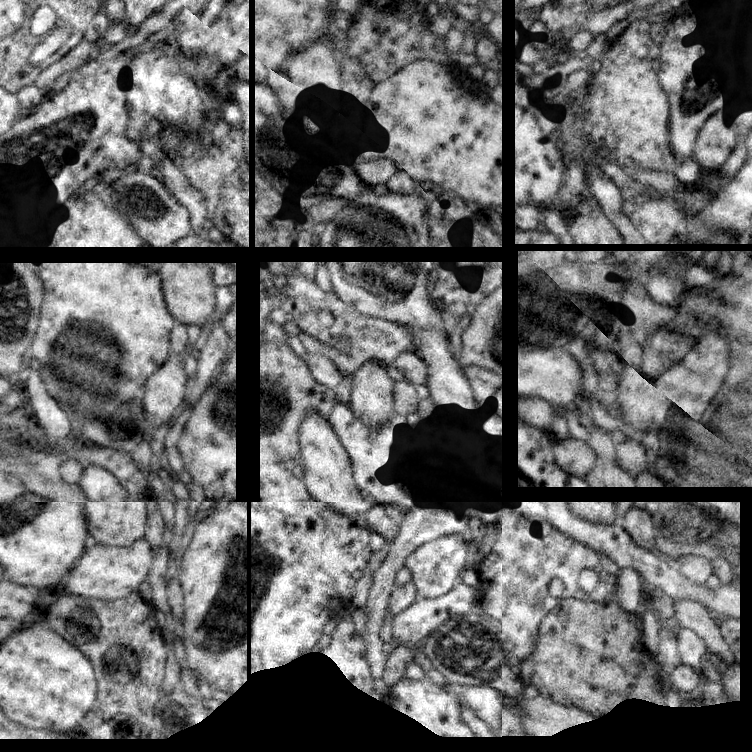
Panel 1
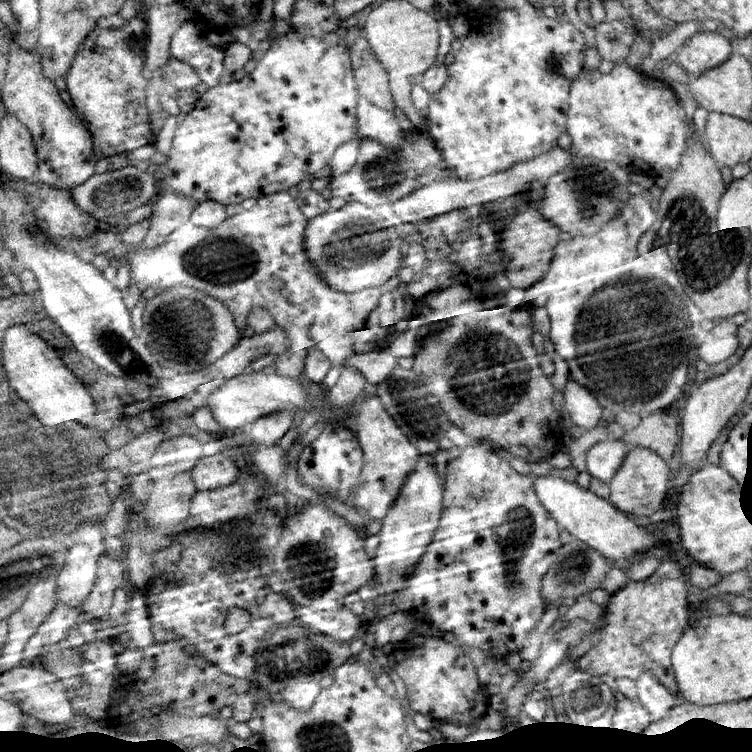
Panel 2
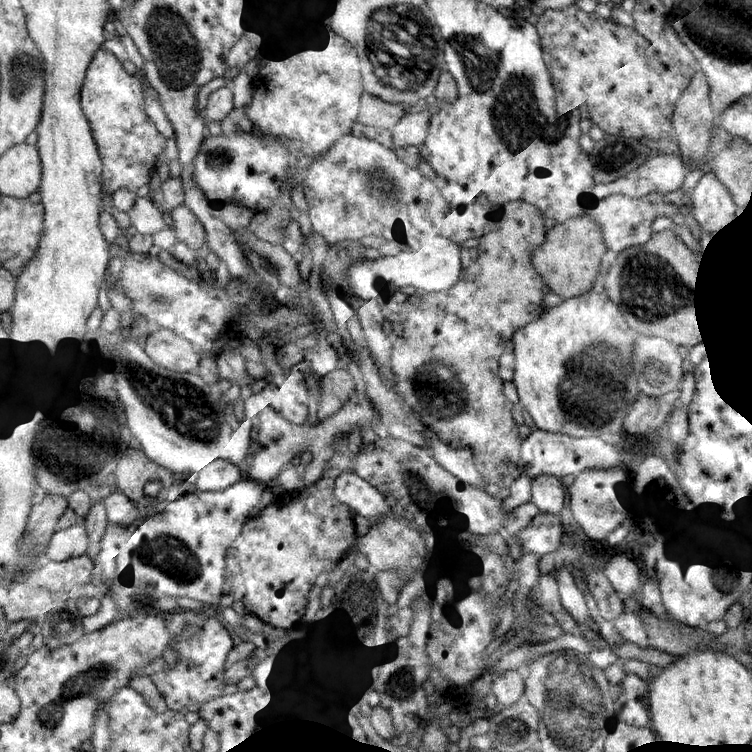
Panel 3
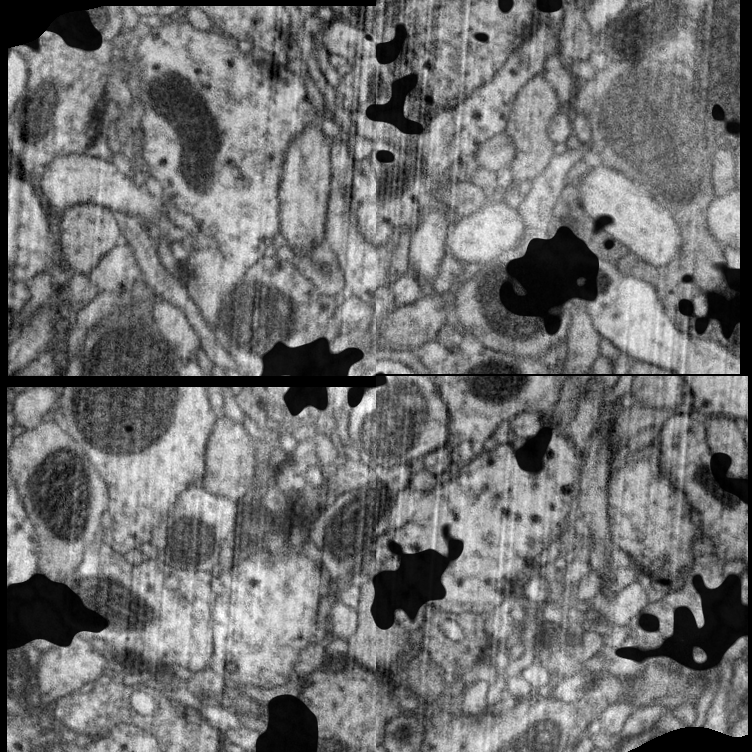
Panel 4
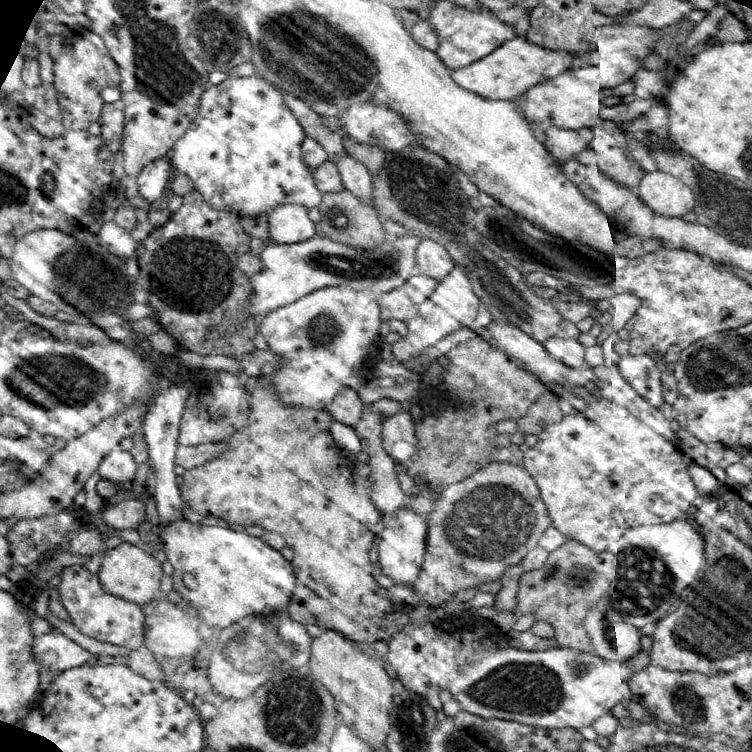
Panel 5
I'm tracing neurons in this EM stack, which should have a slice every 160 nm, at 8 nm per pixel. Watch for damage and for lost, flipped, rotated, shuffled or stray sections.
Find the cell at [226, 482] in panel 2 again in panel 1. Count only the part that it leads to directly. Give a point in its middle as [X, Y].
[575, 457]

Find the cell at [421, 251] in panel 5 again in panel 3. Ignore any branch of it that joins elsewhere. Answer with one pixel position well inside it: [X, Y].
[167, 349]

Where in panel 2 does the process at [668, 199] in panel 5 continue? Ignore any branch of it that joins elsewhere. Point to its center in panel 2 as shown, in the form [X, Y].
[16, 144]

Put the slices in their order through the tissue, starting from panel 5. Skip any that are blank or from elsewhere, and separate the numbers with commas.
5, 3, 2, 4, 1

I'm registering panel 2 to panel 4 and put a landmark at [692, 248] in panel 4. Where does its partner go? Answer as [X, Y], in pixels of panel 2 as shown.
[3, 348]

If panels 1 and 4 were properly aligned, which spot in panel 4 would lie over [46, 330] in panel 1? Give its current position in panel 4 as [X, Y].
[95, 450]

